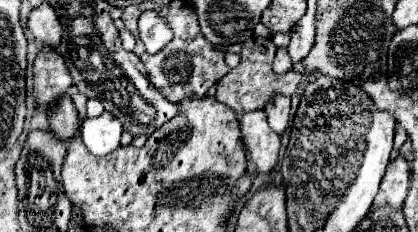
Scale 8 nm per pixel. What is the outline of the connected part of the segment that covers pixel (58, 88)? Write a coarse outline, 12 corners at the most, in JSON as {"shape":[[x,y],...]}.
{"shape":[[56,48],[34,60],[34,98],[50,106],[70,90],[70,74]]}

